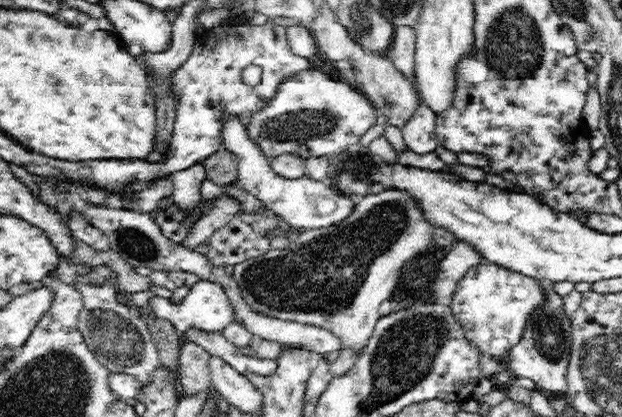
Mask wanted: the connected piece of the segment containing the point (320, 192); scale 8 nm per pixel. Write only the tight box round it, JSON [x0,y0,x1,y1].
[222,114,355,231]

